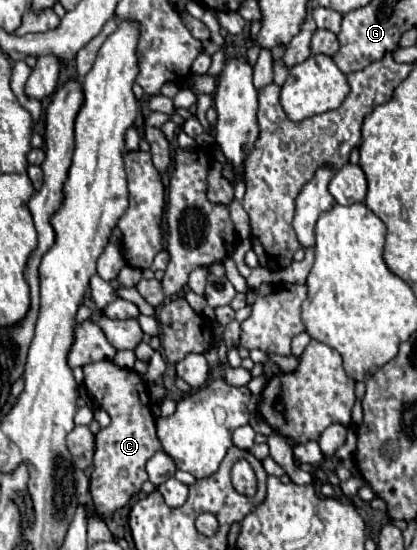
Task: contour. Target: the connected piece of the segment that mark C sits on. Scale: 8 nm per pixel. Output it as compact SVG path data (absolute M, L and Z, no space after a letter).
M112 360L86 364L84 366L84 388L86 388L88 396L92 398L92 402L98 408L104 408L112 418L112 424L108 428L102 428L96 434L94 470L90 474L90 496L92 496L94 510L90 510L90 514L112 516L118 508L126 506L134 494L140 492L142 484L148 480L148 474L146 474L144 466L160 450L160 442L156 438L154 416L150 412L150 394L148 394L148 386L146 386L144 378L140 378L140 374L136 374L134 370L124 370L124 368L116 366Z

